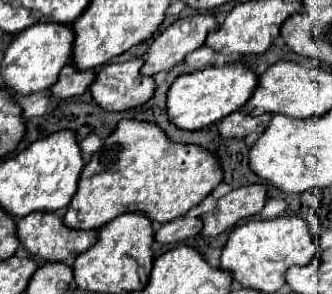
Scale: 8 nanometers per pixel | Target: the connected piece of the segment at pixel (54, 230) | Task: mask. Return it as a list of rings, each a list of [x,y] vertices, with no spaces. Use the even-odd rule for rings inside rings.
[[[29,213],[27,217],[21,217],[17,223],[17,235],[19,241],[27,247],[27,251],[33,257],[41,257],[41,259],[51,259],[51,261],[61,261],[61,263],[73,263],[69,261],[71,257],[87,251],[91,245],[95,245],[95,241],[99,239],[99,231],[89,229],[89,231],[77,231],[77,229],[69,229],[63,223],[63,217],[59,213]]]

